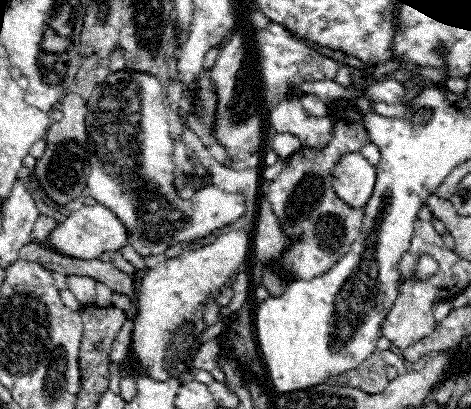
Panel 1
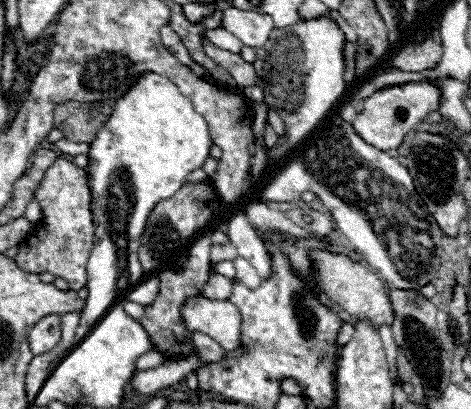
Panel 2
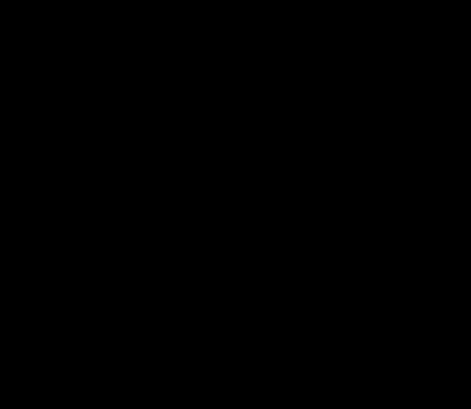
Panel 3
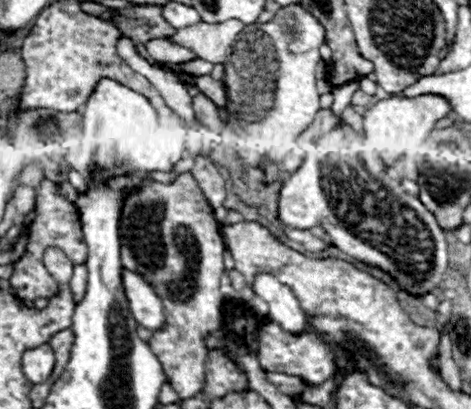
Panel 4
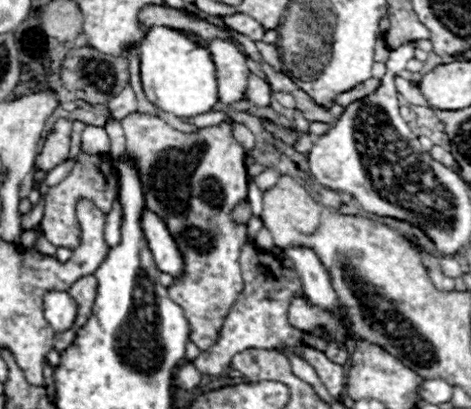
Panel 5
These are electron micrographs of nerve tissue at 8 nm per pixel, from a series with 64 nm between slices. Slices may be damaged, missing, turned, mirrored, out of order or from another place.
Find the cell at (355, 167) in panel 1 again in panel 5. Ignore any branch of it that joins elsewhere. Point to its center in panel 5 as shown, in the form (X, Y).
(167, 256)

